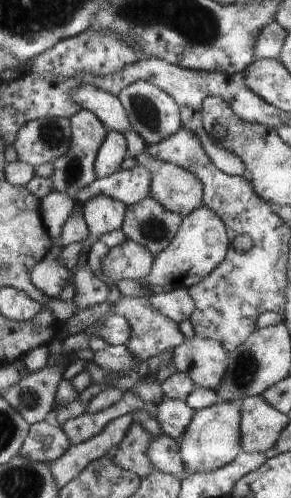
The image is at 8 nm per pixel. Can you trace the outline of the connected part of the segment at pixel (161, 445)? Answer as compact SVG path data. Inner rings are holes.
M168 434L154 437L148 449L148 457L155 469L172 474L183 480L186 475L186 465L180 453L180 443Z

